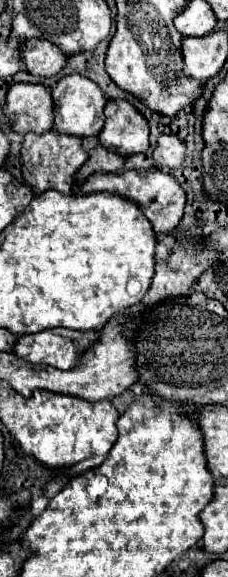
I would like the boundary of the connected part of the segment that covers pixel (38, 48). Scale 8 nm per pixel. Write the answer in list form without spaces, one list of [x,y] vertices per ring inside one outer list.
[[[33,39],[25,41],[23,65],[29,69],[31,75],[53,77],[67,65],[67,55],[51,41]]]

